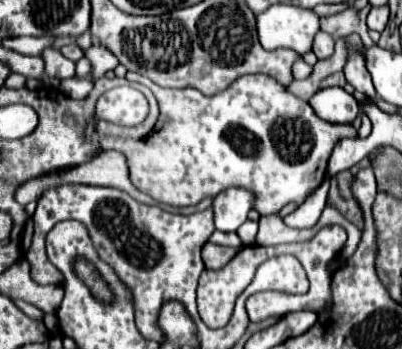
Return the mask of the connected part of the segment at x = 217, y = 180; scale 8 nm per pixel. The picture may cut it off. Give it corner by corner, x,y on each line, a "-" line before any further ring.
127,72
127,80
145,84
155,94
161,110
159,120
151,134
143,140
123,140
109,136
99,136
97,140
105,150
119,150
127,154
131,182
145,194
153,196
157,202
171,206
199,204
205,196
217,196
227,186
253,190
257,196
255,210
261,216
275,214
289,202
301,206
323,182
327,174
327,160
337,140
357,136
351,124
331,124
321,120
307,102
295,98
287,92
285,86
265,74
247,74
237,78
227,90
213,96
203,96
195,88
161,88
135,72

